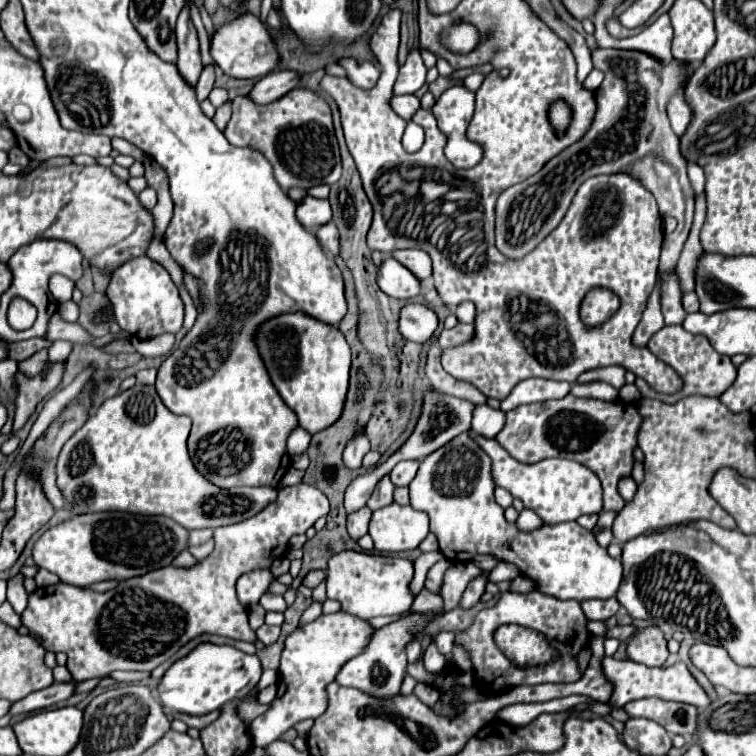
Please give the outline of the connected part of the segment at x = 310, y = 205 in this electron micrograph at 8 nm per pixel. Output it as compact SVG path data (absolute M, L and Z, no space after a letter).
M305 196L297 204L297 220L307 228L319 228L321 224L327 224L331 220L331 206L329 200L319 200L313 196Z

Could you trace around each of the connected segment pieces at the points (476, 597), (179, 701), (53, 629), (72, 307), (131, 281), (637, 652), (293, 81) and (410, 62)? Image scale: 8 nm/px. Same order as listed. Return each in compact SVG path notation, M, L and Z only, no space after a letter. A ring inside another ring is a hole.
M481 574L477 578L473 578L463 594L463 600L461 600L461 608L471 608L473 604L477 604L485 592L485 586L487 586L487 576Z
M199 644L193 652L179 658L161 678L157 692L165 708L185 714L207 714L221 708L225 702L245 696L261 678L261 662L233 646Z
M309 484L281 488L275 502L263 508L261 514L217 528L213 552L195 566L157 568L155 572L121 580L117 588L103 594L59 580L29 594L21 624L45 650L67 654L67 670L75 682L101 678L115 670L155 670L183 644L201 634L255 642L255 630L251 630L247 620L249 612L237 600L237 578L257 568L269 568L273 556L287 552L291 536L305 534L327 512L329 500L321 490Z
M69 300L58 306L58 312L63 320L75 322L79 317L79 306L73 300Z
M147 256L127 260L117 268L117 272L113 272L107 286L107 298L113 304L117 324L141 340L155 338L163 332L177 334L183 326L183 302L177 294L177 286L169 272Z
M653 626L639 630L639 634L629 642L627 654L631 660L643 662L645 666L661 666L669 656L661 628Z
M273 70L253 86L253 90L249 92L249 98L261 106L271 104L273 100L277 100L277 98L285 96L289 90L293 90L297 84L299 84L297 72L289 72L289 70L275 72Z
M411 50L407 62L399 68L393 94L415 94L425 84L425 76L427 76L427 68L421 60L419 50Z

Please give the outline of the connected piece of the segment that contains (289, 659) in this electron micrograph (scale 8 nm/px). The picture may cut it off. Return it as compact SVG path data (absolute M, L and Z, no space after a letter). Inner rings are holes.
M343 610L335 614L321 614L317 620L295 628L287 636L285 648L281 652L277 696L269 704L269 710L257 716L249 726L255 746L263 748L275 742L299 720L319 718L327 710L327 684L335 680L337 672L347 660L359 656L367 648L373 632L375 628L367 620Z

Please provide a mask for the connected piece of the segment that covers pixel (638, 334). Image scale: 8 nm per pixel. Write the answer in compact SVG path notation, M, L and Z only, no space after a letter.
M655 286L653 294L649 298L649 304L647 304L647 308L643 312L643 318L641 318L641 322L639 322L637 330L635 330L635 336L633 336L633 342L637 346L645 346L651 340L651 336L665 326L659 304L657 304L657 296L659 296L659 288Z

